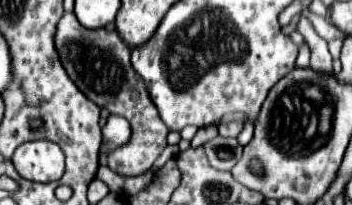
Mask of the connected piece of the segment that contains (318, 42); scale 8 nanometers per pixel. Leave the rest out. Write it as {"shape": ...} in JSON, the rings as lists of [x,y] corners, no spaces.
{"shape":[[[301,16],[299,24],[297,24],[297,32],[303,34],[305,44],[311,48],[311,66],[313,66],[313,70],[331,72],[331,54],[327,50],[327,42],[315,32],[309,18]]]}

